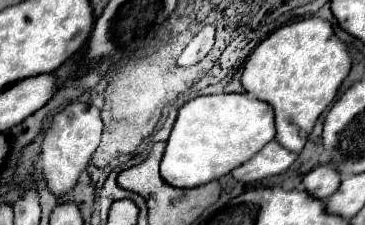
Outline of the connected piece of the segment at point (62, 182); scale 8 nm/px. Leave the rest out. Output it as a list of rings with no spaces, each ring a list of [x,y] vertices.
[[[71,102],[59,114],[53,116],[51,130],[45,134],[45,140],[43,140],[41,160],[43,160],[43,174],[47,180],[47,188],[57,198],[69,194],[75,188],[79,174],[91,162],[93,152],[101,142],[101,130],[103,130],[103,122],[101,122],[99,110],[91,104]]]

